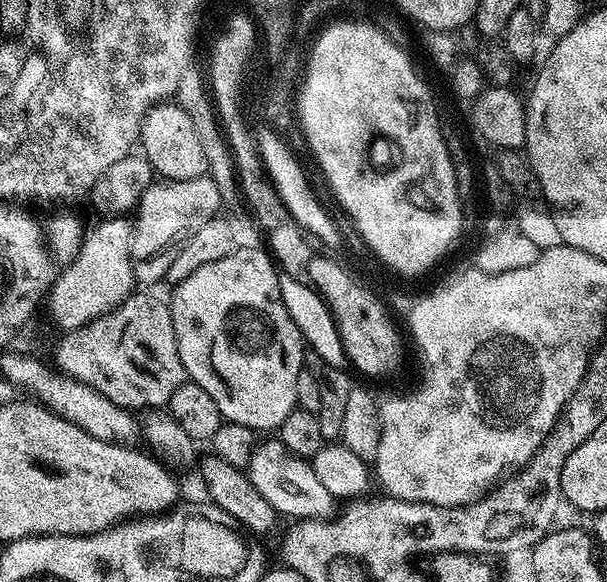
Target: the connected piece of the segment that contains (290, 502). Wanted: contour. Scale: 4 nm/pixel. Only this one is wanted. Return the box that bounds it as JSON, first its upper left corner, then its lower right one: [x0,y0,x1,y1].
[249,437,337,521]

